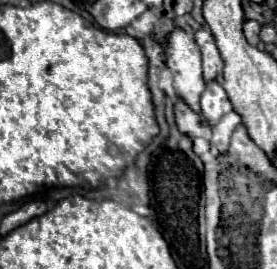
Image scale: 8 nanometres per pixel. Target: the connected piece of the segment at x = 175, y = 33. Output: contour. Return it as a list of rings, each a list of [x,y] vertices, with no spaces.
[[[174,28],[166,36],[168,48],[168,68],[174,74],[174,90],[180,98],[186,100],[190,108],[200,112],[198,100],[204,90],[204,80],[202,80],[202,58],[196,40],[186,34],[182,28]]]

